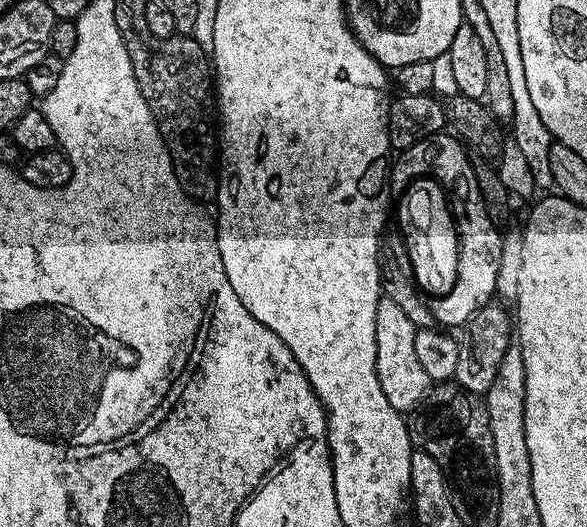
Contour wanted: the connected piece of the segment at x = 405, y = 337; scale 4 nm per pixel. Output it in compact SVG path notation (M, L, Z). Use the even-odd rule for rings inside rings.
M381 298L378 302L378 314L374 326L376 339L376 373L378 382L382 382L382 394L386 394L390 406L401 414L411 413L424 400L428 393L430 381L426 370L418 362L418 353L414 351L414 338L417 328L410 318L395 303Z

